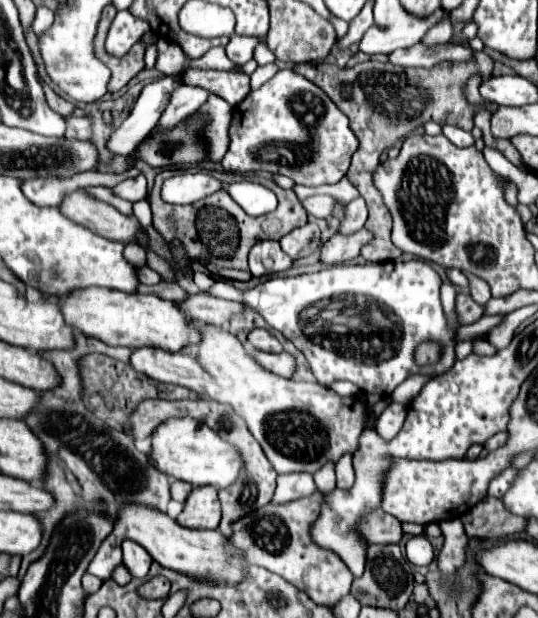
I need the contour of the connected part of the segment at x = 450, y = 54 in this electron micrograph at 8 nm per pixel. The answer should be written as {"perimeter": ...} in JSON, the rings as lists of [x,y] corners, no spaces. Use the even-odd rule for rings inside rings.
{"perimeter":[[[452,42],[446,44],[438,44],[438,46],[426,46],[426,44],[414,44],[410,48],[404,50],[396,50],[390,56],[390,62],[398,64],[398,66],[422,66],[422,68],[430,68],[436,66],[438,62],[444,60],[460,60],[466,62],[466,58],[470,58],[470,50],[456,46]]]}

